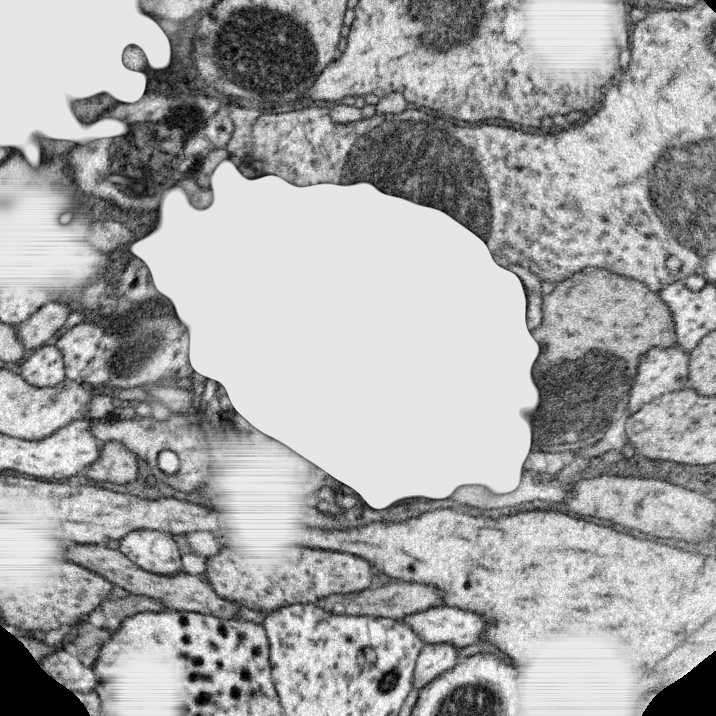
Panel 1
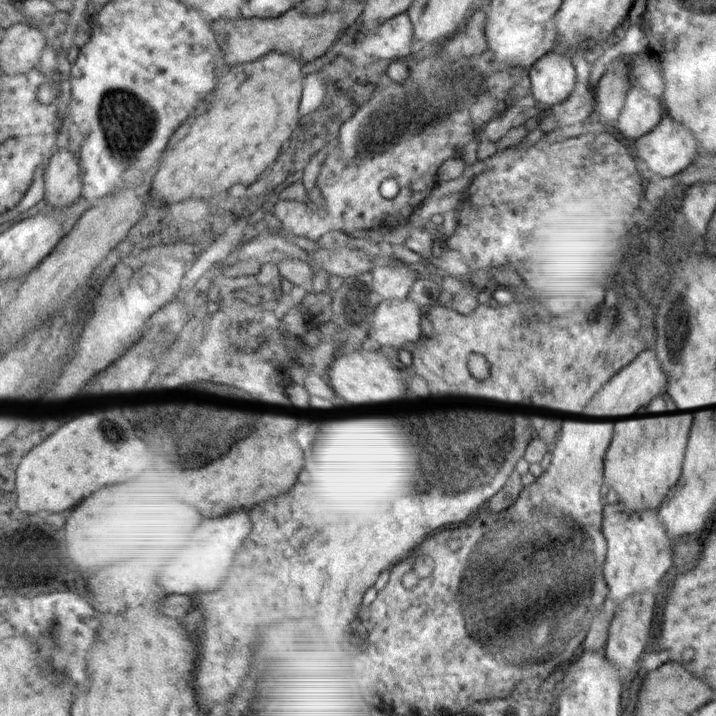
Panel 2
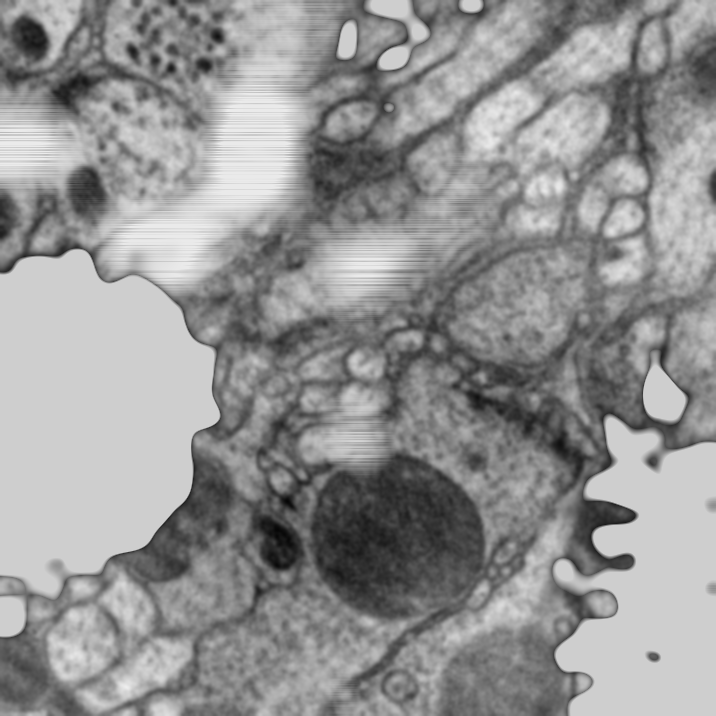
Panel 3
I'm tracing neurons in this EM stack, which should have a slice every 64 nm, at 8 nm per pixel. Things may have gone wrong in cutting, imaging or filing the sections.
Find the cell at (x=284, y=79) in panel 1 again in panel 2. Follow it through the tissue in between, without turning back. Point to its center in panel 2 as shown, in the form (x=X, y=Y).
(x=645, y=459)

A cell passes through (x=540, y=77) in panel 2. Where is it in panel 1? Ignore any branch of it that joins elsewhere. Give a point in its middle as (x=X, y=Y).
(x=41, y=366)

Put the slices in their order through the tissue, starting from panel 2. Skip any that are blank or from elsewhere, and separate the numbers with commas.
2, 3, 1

